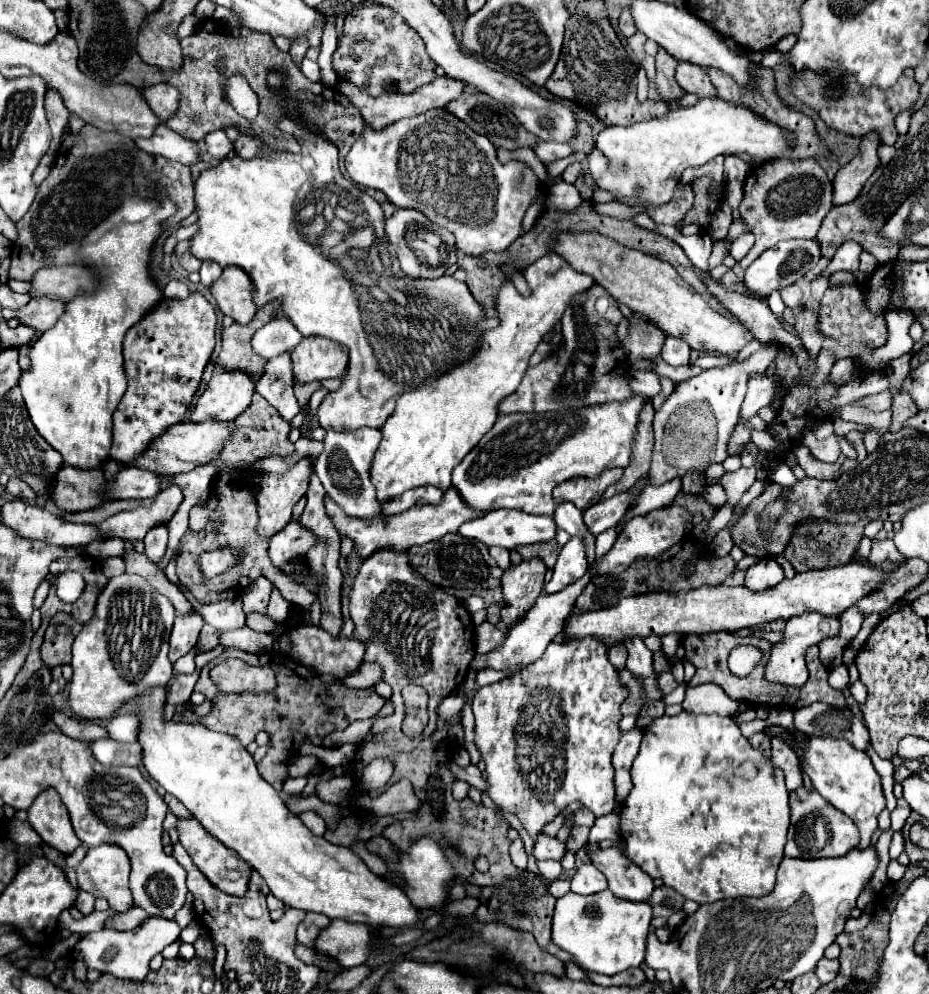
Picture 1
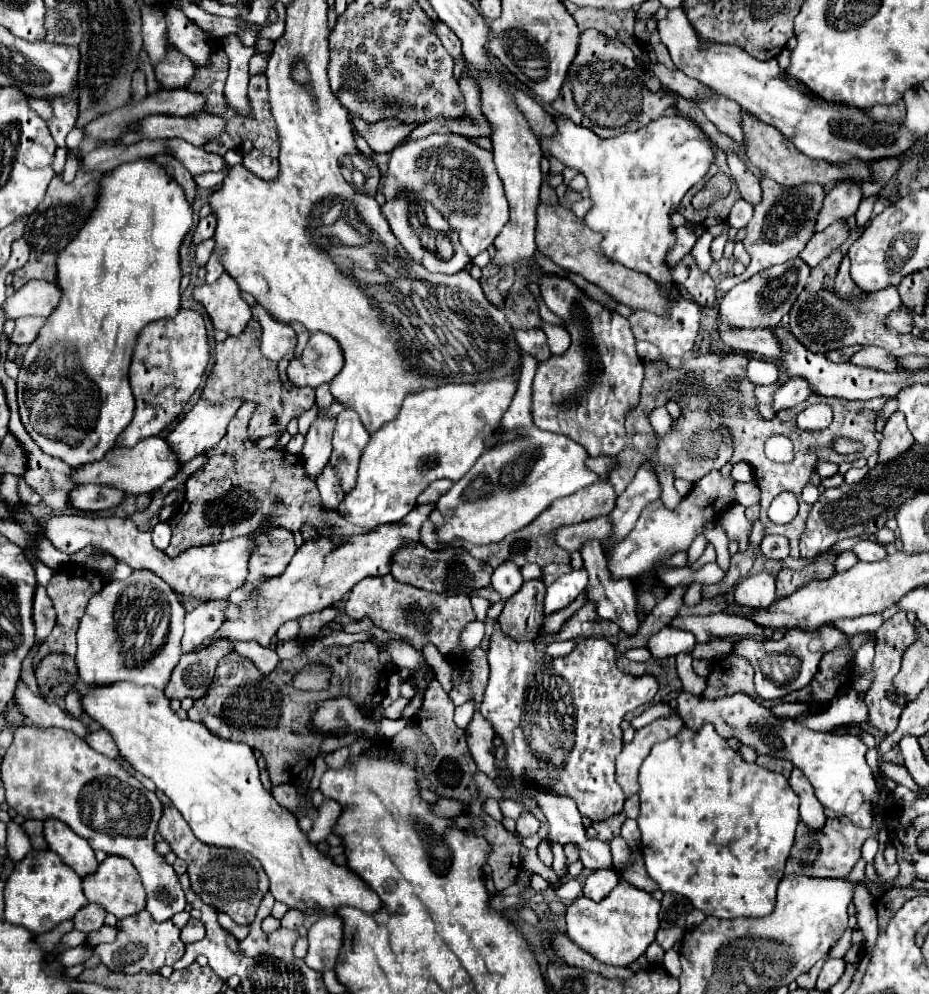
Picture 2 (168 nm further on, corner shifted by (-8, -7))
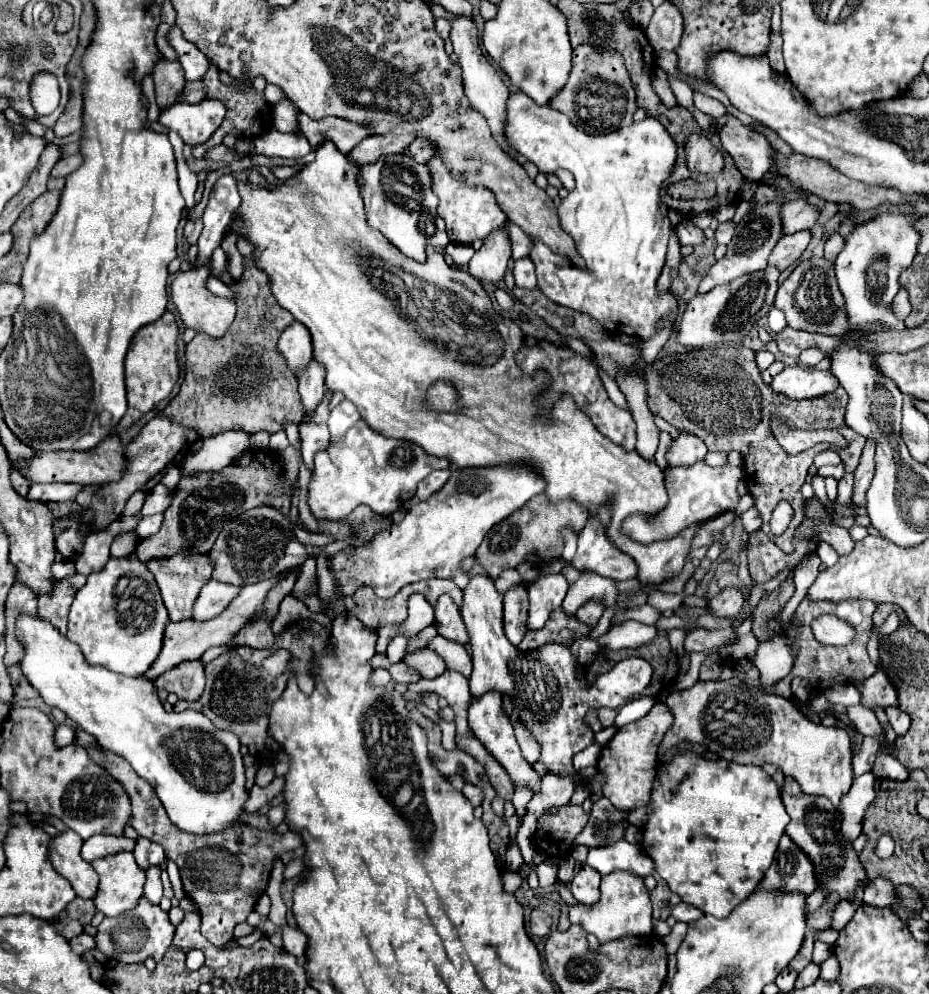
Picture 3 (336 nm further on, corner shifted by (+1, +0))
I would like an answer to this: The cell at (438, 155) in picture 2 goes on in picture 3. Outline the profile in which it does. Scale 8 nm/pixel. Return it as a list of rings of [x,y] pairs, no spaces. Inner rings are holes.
[[[439,154],[433,156],[433,158],[429,158],[427,166],[429,166],[429,174],[431,174],[431,178],[433,178],[431,188],[433,188],[435,196],[439,198],[437,214],[445,220],[445,224],[447,224],[447,234],[449,234],[451,242],[471,244],[471,242],[477,240],[477,238],[483,240],[489,232],[493,232],[495,228],[499,228],[499,226],[507,220],[505,212],[503,212],[503,210],[499,208],[499,204],[497,204],[495,194],[487,192],[485,186],[469,186],[469,184],[463,182],[461,178],[455,178],[455,176],[447,170],[447,166],[445,166],[445,162],[443,162],[443,158],[441,158]]]

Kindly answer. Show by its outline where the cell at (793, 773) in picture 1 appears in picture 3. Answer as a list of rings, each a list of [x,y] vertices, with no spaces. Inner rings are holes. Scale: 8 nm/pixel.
[[[787,776],[781,788],[783,794],[783,802],[785,808],[791,816],[791,822],[787,824],[785,832],[795,840],[795,844],[799,844],[799,848],[803,848],[803,852],[807,852],[815,864],[815,874],[819,876],[819,888],[827,888],[829,894],[837,892],[841,896],[841,900],[853,900],[855,898],[855,886],[859,880],[867,882],[865,878],[865,870],[853,850],[853,844],[845,844],[843,834],[841,834],[841,824],[837,820],[837,810],[829,804],[827,798],[819,798],[819,796],[807,796],[801,792],[799,784],[795,778]]]

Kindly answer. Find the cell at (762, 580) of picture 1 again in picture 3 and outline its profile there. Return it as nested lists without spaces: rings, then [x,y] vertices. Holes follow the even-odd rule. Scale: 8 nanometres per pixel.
[[[725,586],[715,598],[709,600],[709,608],[713,610],[715,616],[731,618],[739,614],[743,602],[745,602],[745,592],[739,586]]]

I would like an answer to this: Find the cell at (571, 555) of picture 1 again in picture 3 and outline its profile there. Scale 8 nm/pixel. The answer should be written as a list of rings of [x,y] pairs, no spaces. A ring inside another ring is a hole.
[[[549,574],[535,580],[529,590],[529,620],[527,628],[543,628],[549,614],[561,606],[569,582],[563,574]]]

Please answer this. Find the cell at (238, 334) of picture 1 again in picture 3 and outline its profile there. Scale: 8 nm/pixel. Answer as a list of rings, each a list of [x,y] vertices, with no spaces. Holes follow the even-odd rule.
[[[247,240],[239,242],[239,250],[245,254],[247,268],[241,280],[231,286],[235,290],[235,302],[237,302],[237,318],[227,330],[223,338],[213,338],[207,334],[197,334],[187,344],[187,372],[185,380],[181,384],[179,394],[171,400],[171,404],[163,410],[169,418],[187,424],[191,428],[197,428],[203,436],[213,436],[225,430],[245,430],[249,434],[255,434],[259,430],[267,432],[279,432],[287,422],[299,424],[303,420],[303,404],[297,392],[297,378],[287,372],[287,364],[283,364],[283,358],[277,354],[277,340],[283,334],[283,330],[293,324],[291,312],[283,310],[277,300],[273,298],[269,290],[269,280],[265,272],[259,272],[251,264],[251,252],[253,244],[247,244]]]

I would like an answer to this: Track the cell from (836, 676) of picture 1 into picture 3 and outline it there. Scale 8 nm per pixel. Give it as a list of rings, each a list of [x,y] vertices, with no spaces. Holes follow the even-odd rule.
[[[857,704],[857,706],[847,708],[847,716],[849,716],[849,720],[853,722],[853,726],[855,726],[861,734],[865,734],[865,736],[881,736],[881,734],[883,734],[879,720],[877,720],[875,714],[873,714],[869,708],[865,708],[863,704]]]

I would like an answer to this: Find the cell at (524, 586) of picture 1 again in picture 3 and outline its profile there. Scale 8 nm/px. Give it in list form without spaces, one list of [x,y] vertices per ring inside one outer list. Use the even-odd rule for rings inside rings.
[[[517,584],[505,592],[503,600],[503,622],[505,636],[517,646],[527,632],[527,616],[529,616],[529,596],[523,584]]]

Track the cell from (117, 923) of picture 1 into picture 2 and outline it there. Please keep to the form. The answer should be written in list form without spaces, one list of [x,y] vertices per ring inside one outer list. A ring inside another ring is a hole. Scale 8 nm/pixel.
[[[108,925],[100,927],[98,931],[88,933],[88,945],[92,945],[92,947],[96,947],[100,943],[112,943],[114,939],[116,939],[116,927],[108,927]]]

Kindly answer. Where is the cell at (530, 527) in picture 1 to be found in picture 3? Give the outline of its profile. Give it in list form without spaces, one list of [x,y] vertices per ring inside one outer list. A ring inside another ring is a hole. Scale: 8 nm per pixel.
[[[563,528],[561,536],[565,540],[565,550],[563,550],[561,558],[563,560],[571,560],[575,556],[575,552],[577,552],[577,532],[571,530],[571,528]]]

